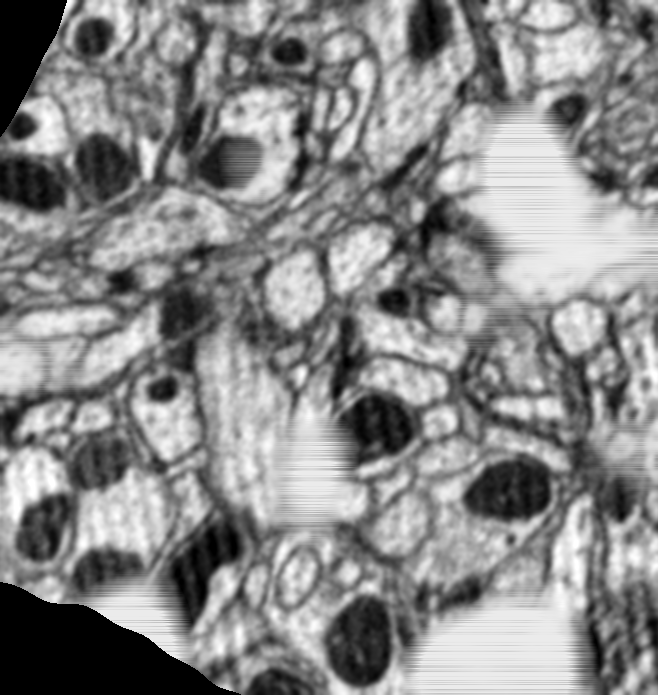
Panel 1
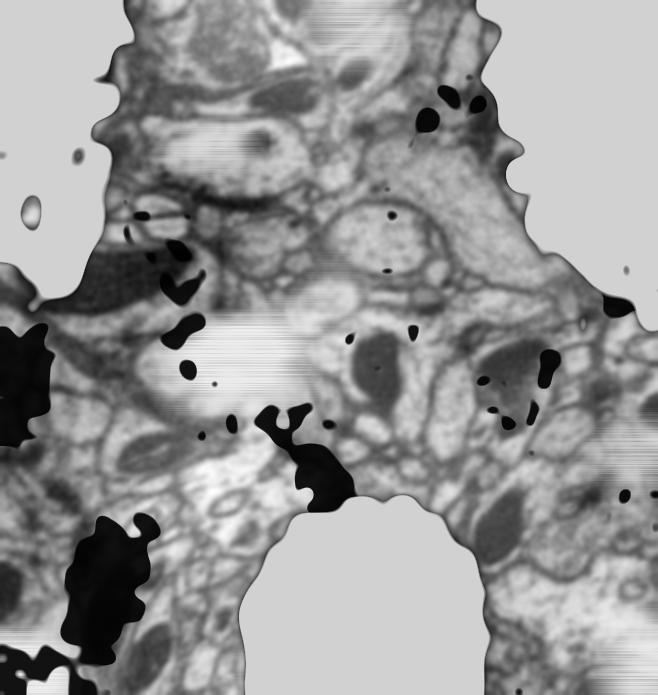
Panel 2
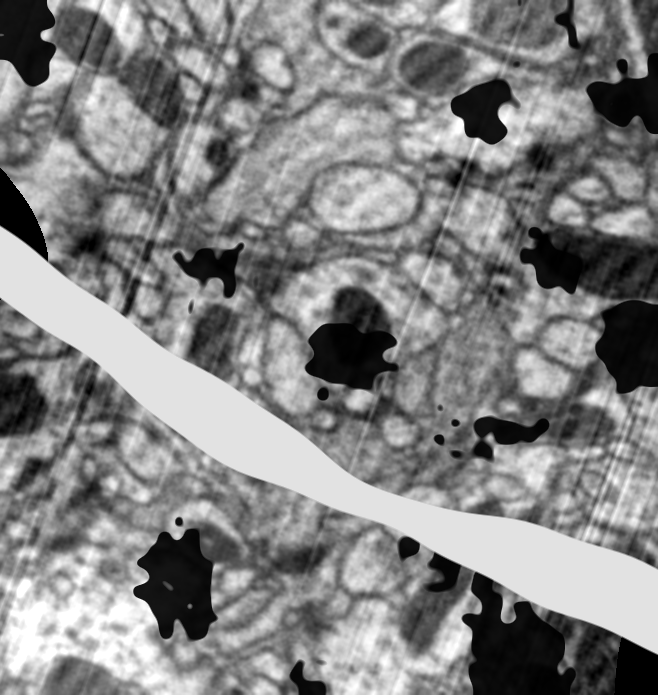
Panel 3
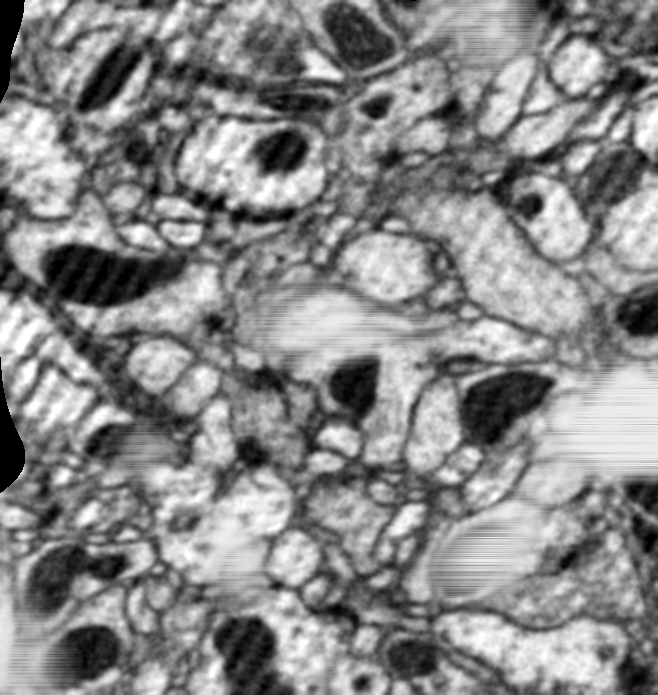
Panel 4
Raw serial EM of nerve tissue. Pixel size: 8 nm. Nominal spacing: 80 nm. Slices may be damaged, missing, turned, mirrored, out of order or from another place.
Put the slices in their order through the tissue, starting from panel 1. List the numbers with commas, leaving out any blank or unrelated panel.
1, 4, 2, 3

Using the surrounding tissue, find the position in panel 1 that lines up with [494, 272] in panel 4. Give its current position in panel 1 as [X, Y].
[249, 390]

